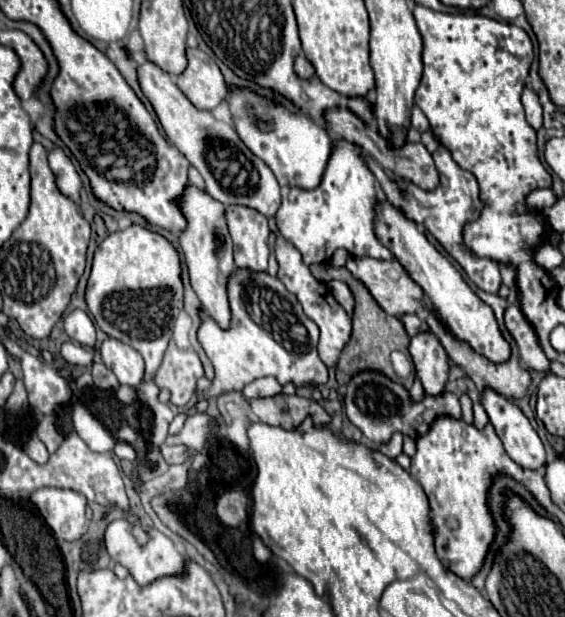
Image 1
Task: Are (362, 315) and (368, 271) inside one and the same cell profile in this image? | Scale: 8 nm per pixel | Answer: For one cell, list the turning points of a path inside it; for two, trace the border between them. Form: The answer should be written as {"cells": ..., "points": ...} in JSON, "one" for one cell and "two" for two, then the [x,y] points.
{"cells":"two","points":[[344,267],[359,282],[362,282],[362,285],[365,285],[365,288],[369,290],[371,296],[375,299],[375,302],[388,315],[399,317]]}

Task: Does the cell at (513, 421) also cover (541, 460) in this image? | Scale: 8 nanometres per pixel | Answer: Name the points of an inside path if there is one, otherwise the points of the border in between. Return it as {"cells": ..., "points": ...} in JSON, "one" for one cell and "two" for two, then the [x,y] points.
{"cells":"one","points":[[511,426],[534,445]]}

